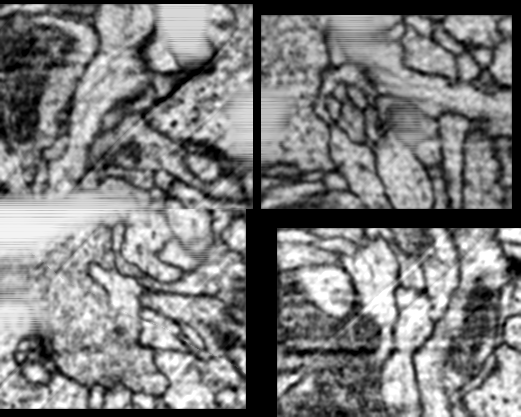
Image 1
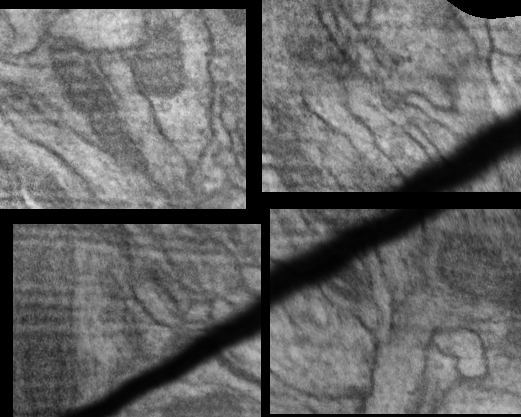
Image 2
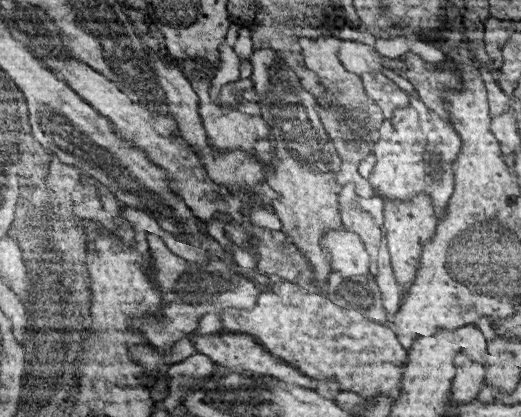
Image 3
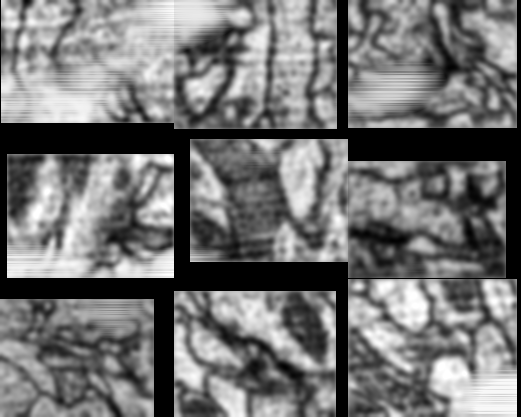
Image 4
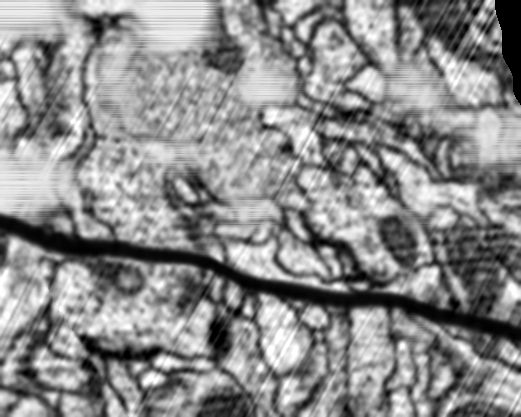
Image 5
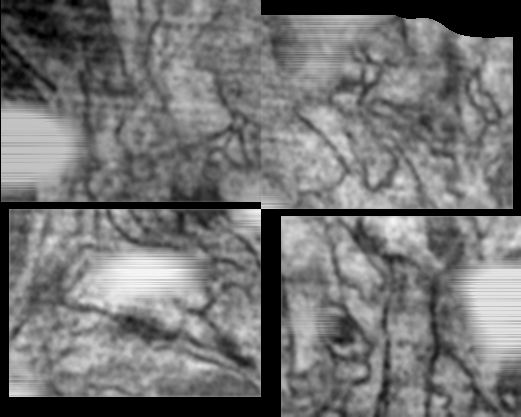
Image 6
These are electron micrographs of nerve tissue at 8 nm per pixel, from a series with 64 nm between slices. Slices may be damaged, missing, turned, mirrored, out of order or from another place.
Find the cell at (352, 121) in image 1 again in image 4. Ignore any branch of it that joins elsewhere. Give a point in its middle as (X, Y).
(495, 104)

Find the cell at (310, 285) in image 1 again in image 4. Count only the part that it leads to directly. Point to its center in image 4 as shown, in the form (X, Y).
(394, 346)

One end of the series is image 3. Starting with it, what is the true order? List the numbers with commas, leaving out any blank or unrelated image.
3, 2, 6, 4, 5, 1

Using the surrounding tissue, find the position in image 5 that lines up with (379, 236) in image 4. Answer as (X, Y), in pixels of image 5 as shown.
(117, 354)

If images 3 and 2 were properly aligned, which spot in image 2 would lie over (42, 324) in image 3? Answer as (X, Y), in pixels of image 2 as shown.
(40, 404)

